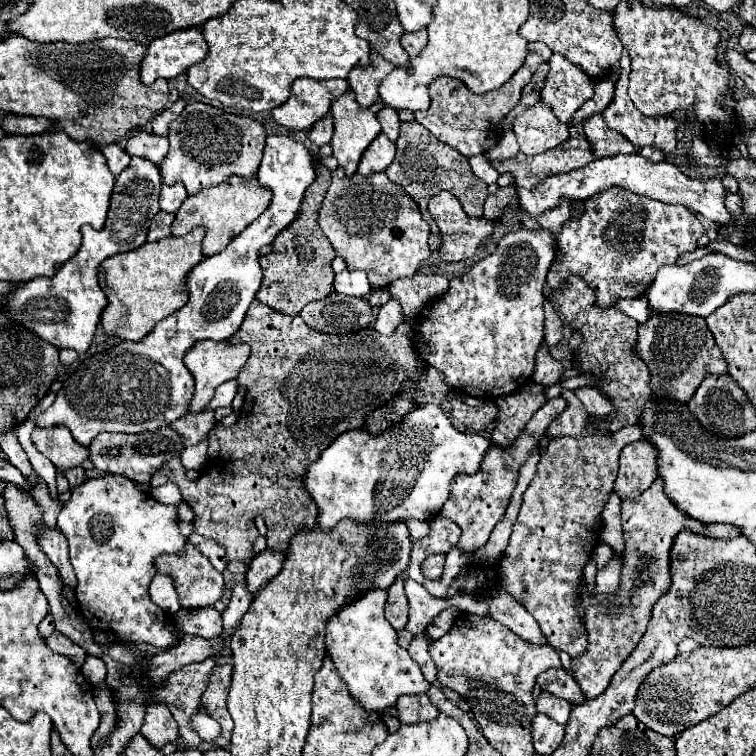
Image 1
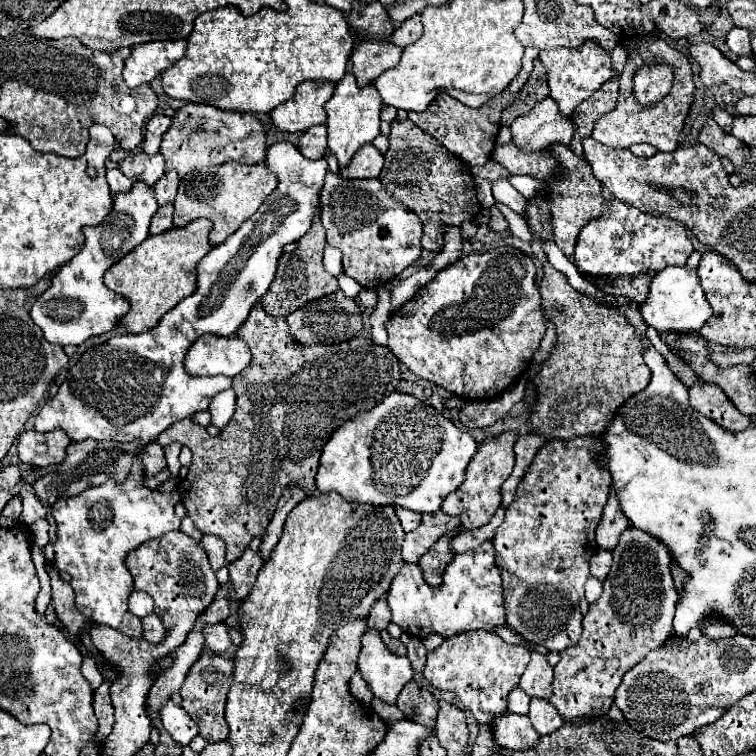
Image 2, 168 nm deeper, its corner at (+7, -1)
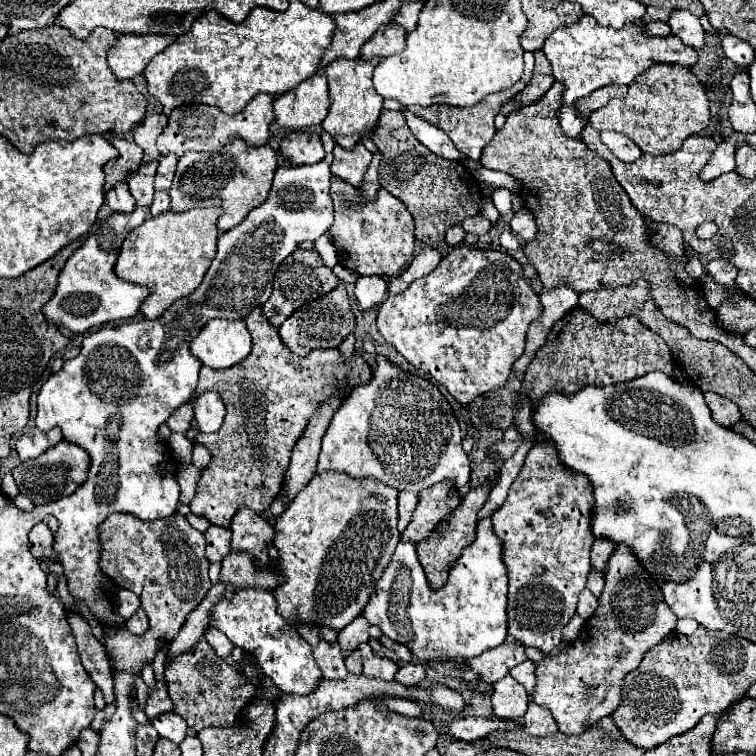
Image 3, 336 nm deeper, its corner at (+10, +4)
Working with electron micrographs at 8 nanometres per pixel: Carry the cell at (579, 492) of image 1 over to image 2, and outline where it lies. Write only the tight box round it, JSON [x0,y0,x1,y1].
[494,437,612,651]

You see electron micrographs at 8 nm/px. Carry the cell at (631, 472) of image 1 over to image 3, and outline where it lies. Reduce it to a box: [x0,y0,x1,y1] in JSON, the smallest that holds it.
[591,540,615,574]

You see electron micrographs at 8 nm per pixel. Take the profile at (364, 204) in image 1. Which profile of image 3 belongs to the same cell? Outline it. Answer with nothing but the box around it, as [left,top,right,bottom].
[329,176,415,276]

